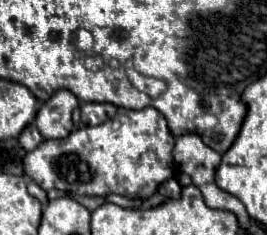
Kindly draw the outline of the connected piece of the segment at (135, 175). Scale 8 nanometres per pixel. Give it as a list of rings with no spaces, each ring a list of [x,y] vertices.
[[[154,107],[140,111],[118,109],[114,119],[96,127],[82,127],[72,131],[66,139],[44,141],[22,159],[24,173],[42,189],[62,189],[76,195],[108,195],[118,193],[126,197],[150,197],[158,185],[176,177],[172,159],[174,135],[166,127],[166,119]]]

